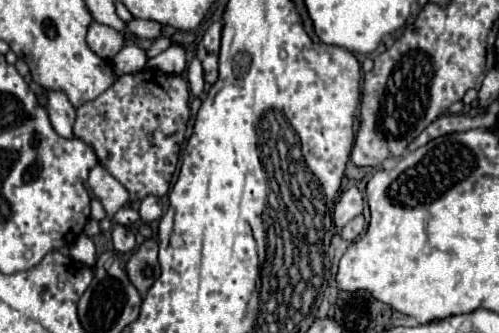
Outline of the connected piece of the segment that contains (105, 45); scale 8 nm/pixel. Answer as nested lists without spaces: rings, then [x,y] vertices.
[[[93,20],[87,32],[87,44],[103,60],[113,60],[115,54],[119,54],[119,50],[123,50],[123,46],[127,44],[127,36],[119,34],[111,26],[103,26]]]

